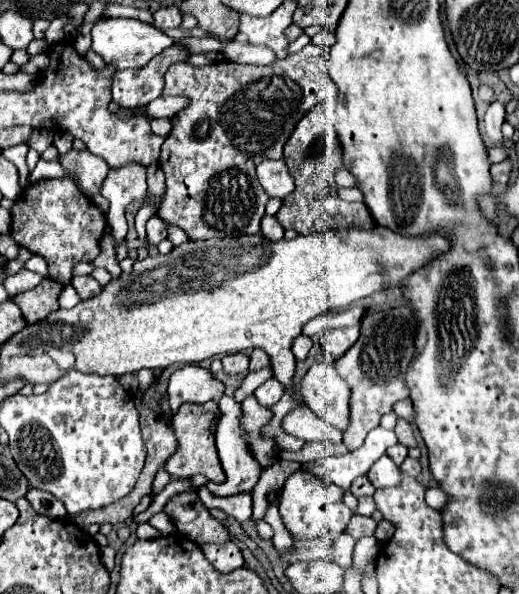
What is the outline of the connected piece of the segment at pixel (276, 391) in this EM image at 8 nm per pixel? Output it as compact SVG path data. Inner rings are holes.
M270 377L266 383L262 383L262 385L254 391L256 399L258 399L260 403L264 403L266 407L272 407L272 403L278 403L280 397L282 397L282 393L284 393L284 391L282 391L282 385L276 383L274 377Z

